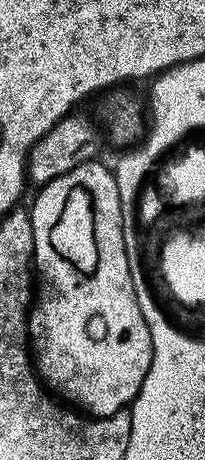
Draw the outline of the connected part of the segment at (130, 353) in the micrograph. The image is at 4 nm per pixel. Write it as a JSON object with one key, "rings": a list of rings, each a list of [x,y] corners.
{"rings":[[[100,159],[87,161],[78,167],[74,167],[74,171],[70,171],[50,183],[39,186],[37,193],[40,194],[33,199],[32,205],[30,204],[32,226],[34,227],[34,269],[38,274],[38,296],[35,298],[28,314],[28,336],[30,338],[30,349],[34,354],[34,368],[41,382],[57,398],[63,399],[69,406],[83,411],[93,418],[109,417],[127,410],[138,395],[138,391],[150,371],[150,363],[152,362],[150,327],[146,327],[146,319],[142,315],[142,307],[138,307],[138,295],[134,295],[134,279],[130,275],[130,263],[126,255],[124,228],[122,227],[122,203],[118,195],[116,174],[109,166],[107,169],[102,161]]]}

